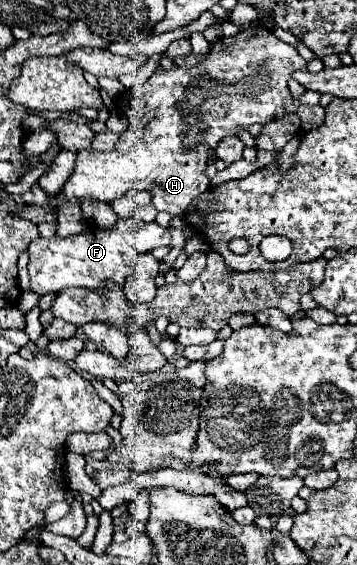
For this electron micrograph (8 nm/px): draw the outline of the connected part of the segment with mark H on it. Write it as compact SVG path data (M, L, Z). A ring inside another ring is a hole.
M257 26L241 30L233 38L219 38L211 44L207 58L191 69L174 66L164 71L159 67L142 86L125 92L119 106L129 126L115 148L111 152L79 150L75 170L59 198L49 198L49 204L43 206L29 202L17 216L33 224L57 222L61 202L113 202L137 190L151 192L151 202L159 212L181 216L191 200L209 188L211 180L205 174L209 150L237 128L267 124L275 118L277 108L291 106L293 96L287 82L295 70L305 66L307 62L293 46L281 42L269 28Z

